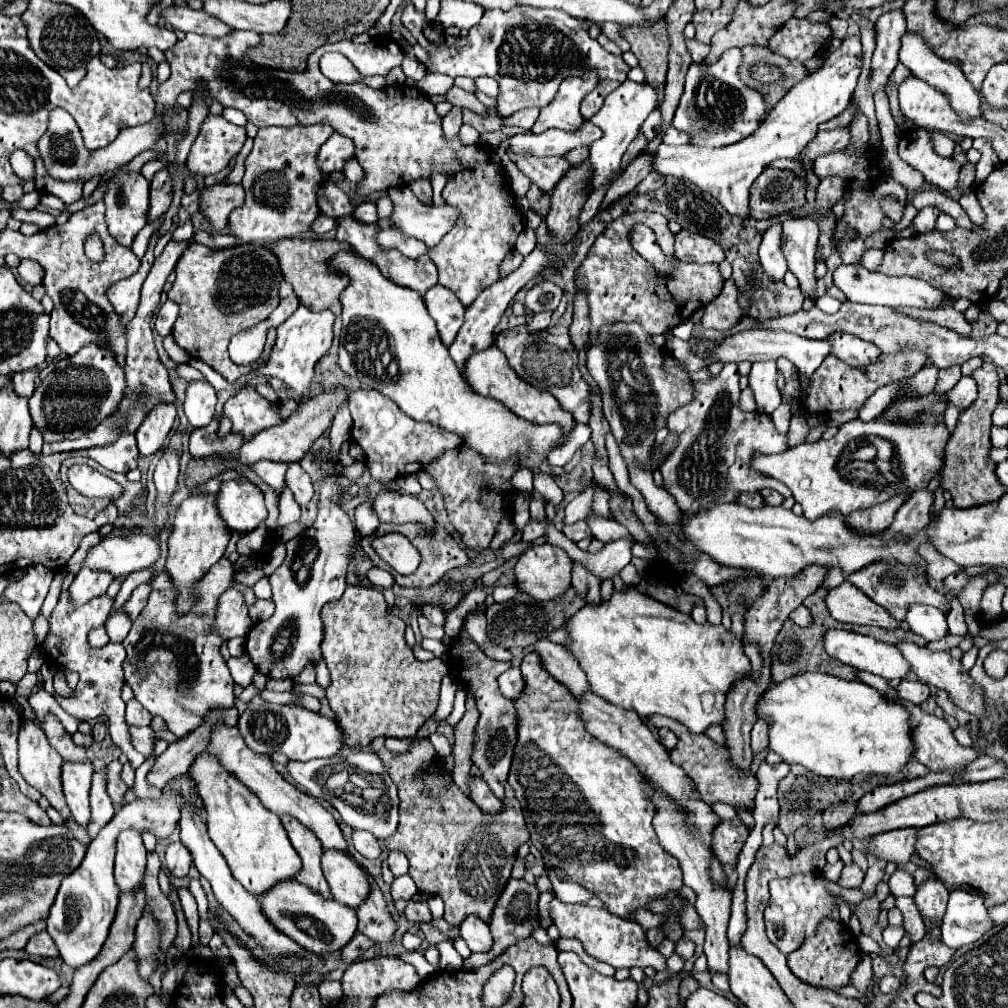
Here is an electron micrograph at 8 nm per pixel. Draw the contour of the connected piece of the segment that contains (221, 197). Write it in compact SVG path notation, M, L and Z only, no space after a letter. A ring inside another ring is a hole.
M212 185L200 191L200 213L210 223L212 231L222 231L226 227L232 209L240 207L244 201L242 185Z

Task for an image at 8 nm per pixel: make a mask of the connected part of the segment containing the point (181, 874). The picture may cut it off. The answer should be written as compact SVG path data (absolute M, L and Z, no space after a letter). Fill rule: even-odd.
M180 841L172 843L166 851L168 877L170 879L186 879L190 865L192 865L192 855L188 853L188 849Z

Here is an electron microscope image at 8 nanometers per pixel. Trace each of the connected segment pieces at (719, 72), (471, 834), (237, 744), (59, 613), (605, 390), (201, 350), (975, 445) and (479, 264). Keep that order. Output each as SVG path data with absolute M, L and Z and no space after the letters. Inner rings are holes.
M730 49L716 63L704 67L702 63L692 63L686 73L684 95L678 103L672 125L678 131L690 135L690 145L698 147L726 147L744 137L752 135L766 115L766 99L762 93L744 85L738 75L742 65L742 51Z
M432 733L428 739L416 739L410 751L398 757L384 747L382 737L370 743L370 749L382 759L386 771L392 775L392 781L398 785L400 797L400 823L396 835L388 837L384 843L388 851L402 851L408 857L408 875L414 879L422 895L442 897L446 905L444 919L450 925L460 925L466 915L476 915L482 921L490 921L494 903L510 879L512 863L516 859L514 853L530 837L522 815L522 805L518 803L510 785L506 785L504 811L500 815L482 813L480 807L474 805L472 799L468 799L454 783L438 799L428 797L426 787L422 781L412 779L412 773L418 765L428 765L436 753L440 757L448 757L452 753L452 745L444 735ZM486 823L498 823L502 827L484 827Z
M226 725L214 727L212 737L210 737L210 745L206 747L206 751L218 755L220 761L222 761L222 765L224 765L234 777L238 777L252 793L256 793L266 809L270 809L270 811L276 813L276 815L288 813L288 815L296 817L302 825L306 825L308 829L312 829L312 831L318 835L318 839L322 841L322 847L324 847L324 849L336 849L336 851L346 851L346 849L348 849L348 845L346 845L346 841L344 841L344 837L342 837L342 831L340 831L338 823L334 821L334 817L332 817L314 797L306 795L304 791L298 791L292 783L288 783L288 781L274 769L274 765L272 765L272 761L270 761L268 755L258 755L258 753L250 751L250 749L246 747L246 743L244 743L244 739L242 739L242 735L238 733L236 727L230 727L230 729L228 729Z
M64 591L60 595L60 601L52 613L52 619L50 619L50 631L46 637L47 657L50 653L50 657L56 661L56 665L72 669L80 675L80 681L78 681L78 685L70 697L62 697L62 695L54 693L54 699L58 701L58 705L66 713L70 713L72 717L86 719L86 721L96 719L96 717L106 713L108 733L113 743L120 747L122 753L128 757L132 769L138 769L146 761L146 757L142 753L138 753L130 743L128 723L124 721L124 701L120 697L120 689L124 683L122 663L124 663L126 651L120 643L108 643L102 649L94 649L88 643L88 631L106 623L106 617L108 617L112 603L114 603L114 599L110 599L108 595L100 595L100 597L94 597L92 601L88 601L84 607L70 607L68 591Z
M636 323L604 325L598 331L598 339L590 341L586 365L594 381L600 385L604 417L608 419L610 429L620 445L622 457L628 463L630 483L644 495L648 509L676 533L682 513L674 503L674 497L666 489L660 489L654 483L652 473L638 469L634 461L646 461L654 445L656 431L666 425L668 413L686 405L692 399L690 377L680 371L674 357L662 347L656 347L650 341L650 335L646 335L646 331Z
M192 241L176 263L176 281L168 291L168 299L180 305L180 315L172 329L174 341L192 357L216 369L228 383L240 381L256 369L254 365L242 367L232 363L228 343L232 335L264 321L278 307L280 281L282 273L274 253L258 243L212 251Z
M984 361L972 377L978 383L978 399L962 411L958 425L946 445L946 465L942 471L942 487L952 493L954 507L974 507L1000 499L1006 493L1006 487L998 483L994 469L996 463L990 461L990 429L992 429L992 411L996 409L998 397L998 373L990 361Z
M232 31L226 37L188 33L166 51L172 75L168 81L160 83L158 95L154 97L158 111L172 113L176 97L182 91L192 91L196 81L204 79L208 81L210 93L220 99L224 107L240 109L256 127L324 123L344 137L350 137L356 145L356 159L366 173L364 181L358 183L362 195L398 185L412 185L418 179L430 181L434 173L442 173L448 177L444 199L448 205L456 207L460 215L454 231L448 231L438 245L428 249L428 257L438 267L438 283L452 289L464 305L470 305L482 289L498 281L500 261L514 249L516 235L522 231L520 223L512 225L512 193L506 185L504 165L492 161L492 151L482 143L464 145L460 135L446 139L434 103L416 87L391 85L370 89L364 83L342 85L326 79L318 67L318 61L326 51L338 51L346 55L362 75L388 75L390 67L402 63L402 47L390 37L376 37L366 45L354 45L352 41L322 45L310 55L306 71L290 73L260 67L246 59L248 47L258 43L258 39L258 33L254 31Z

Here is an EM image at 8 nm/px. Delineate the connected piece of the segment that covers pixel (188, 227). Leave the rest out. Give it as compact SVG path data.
M188 219L184 225L180 225L176 231L174 231L174 237L176 241L186 241L186 239L192 239L194 235L194 227L192 227L192 219Z

